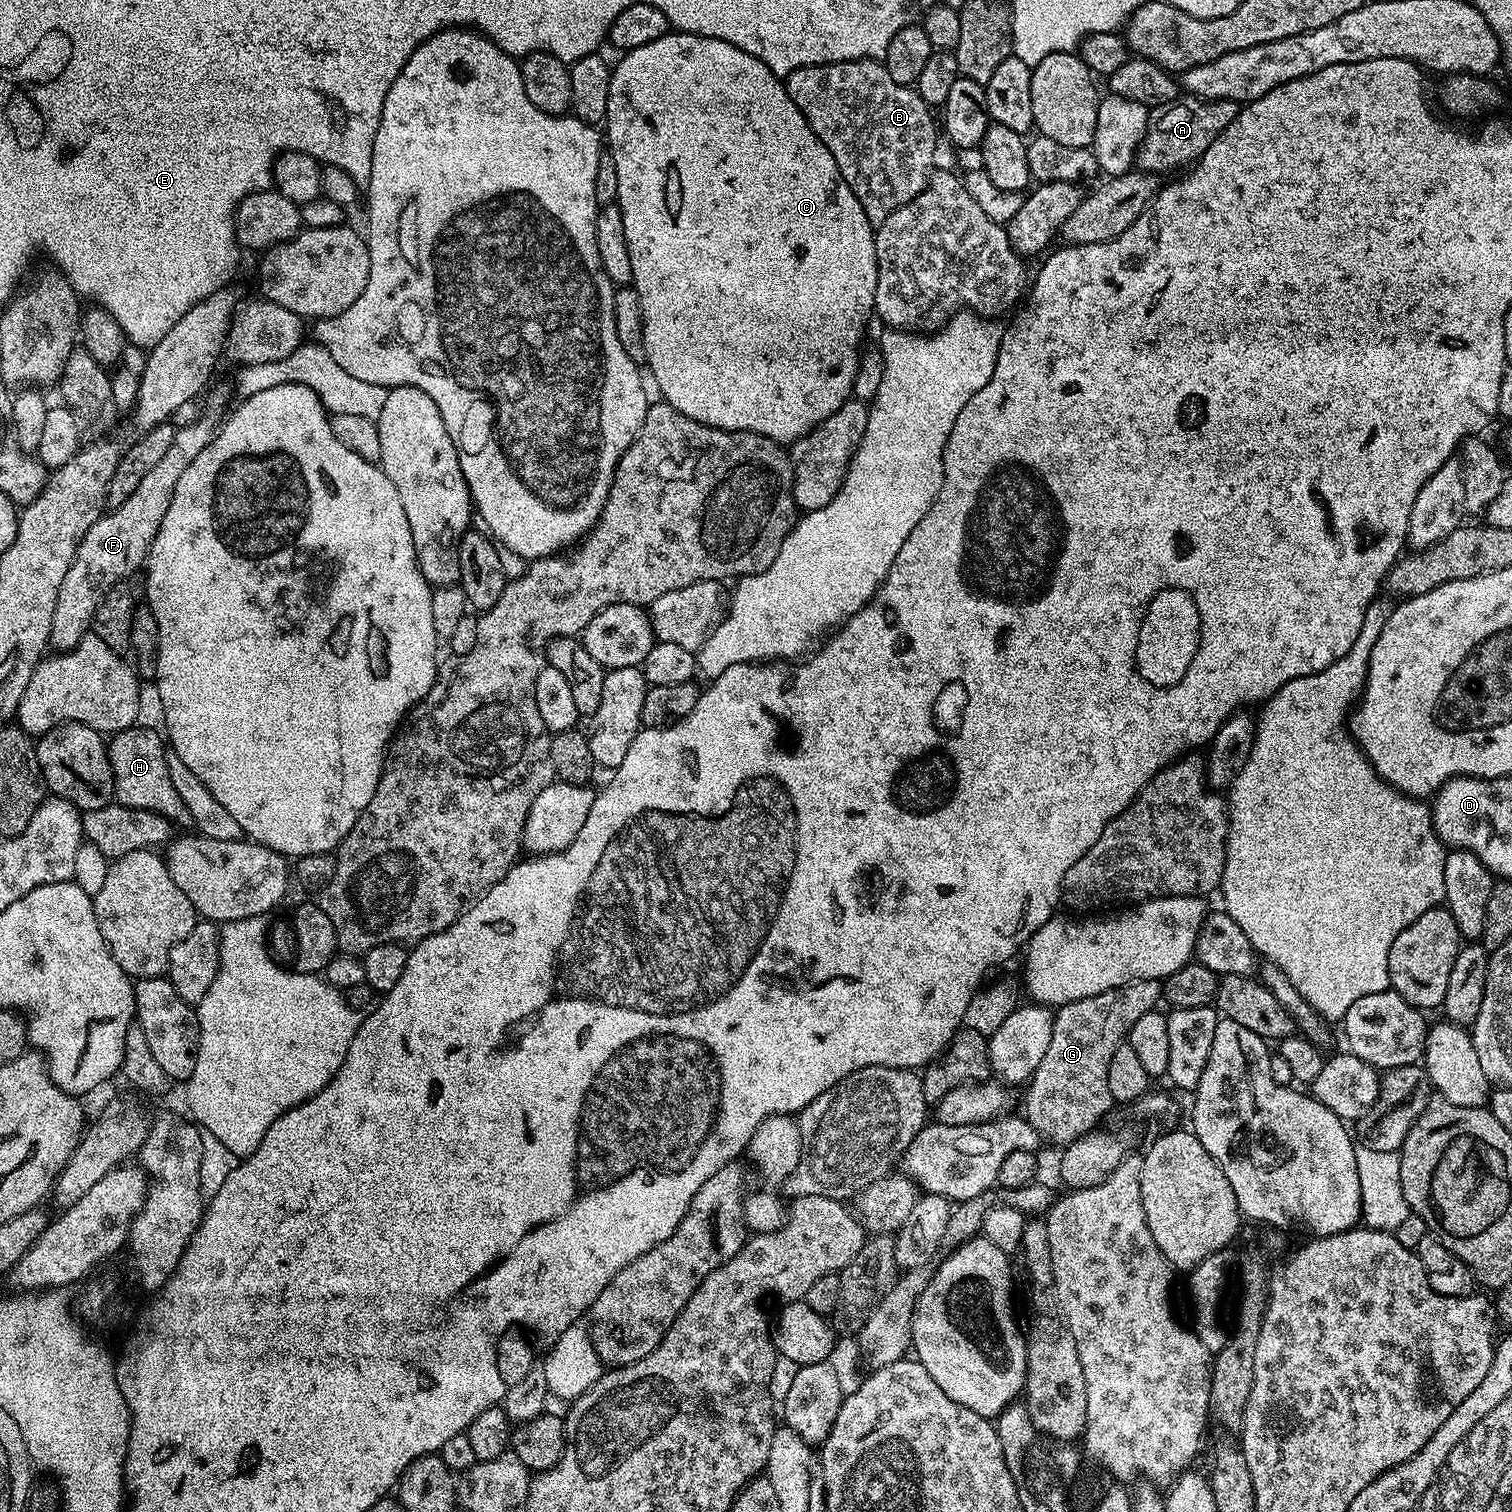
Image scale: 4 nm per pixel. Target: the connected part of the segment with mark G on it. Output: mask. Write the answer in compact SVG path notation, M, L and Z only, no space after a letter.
M1132 980L1129 984L1111 988L1102 994L1094 994L1090 998L1059 1005L1055 1009L1050 1047L1042 1062L1038 1062L1031 1079L1027 1081L1028 1093L1024 1096L1022 1109L1023 1115L1032 1123L1039 1136L1045 1141L1053 1140L1059 1146L1067 1146L1099 1125L1096 1123L1114 1108L1110 1086L1106 1086L1106 1070L1110 1070L1110 1058L1127 1037L1130 1026L1134 1026L1134 1022L1138 1022L1142 1014L1153 1011L1161 1000L1161 985L1157 981Z

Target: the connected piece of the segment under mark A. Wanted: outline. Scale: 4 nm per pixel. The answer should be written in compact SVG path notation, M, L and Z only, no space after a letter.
M1187 94L1159 104L1149 111L1148 129L1137 151L1136 164L1153 174L1161 174L1160 172L1166 172L1170 168L1183 169L1191 165L1212 145L1216 135L1226 130L1230 122L1234 122L1240 110L1241 105L1234 100L1207 101Z

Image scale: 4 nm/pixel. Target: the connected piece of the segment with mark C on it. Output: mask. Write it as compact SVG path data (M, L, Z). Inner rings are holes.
M669 30L669 31L668 31L668 32L667 32L667 33L666 33L666 35L665 35L665 36L663 36L663 37L662 37L662 38L658 38L658 39L657 39L657 40L655 40L655 41L654 41L654 42L646 42L646 46L638 46L638 47L637 47L637 48L635 48L635 49L634 49L634 50L630 50L630 51L629 51L629 52L625 52L625 53L623 53L623 55L621 55L621 56L620 56L620 57L619 57L619 58L620 58L620 59L621 59L621 60L620 60L620 61L618 61L618 62L617 62L617 64L614 64L614 67L613 67L613 68L612 68L612 77L611 77L611 78L610 78L610 98L609 98L609 99L608 99L608 115L607 115L607 117L606 117L606 125L607 125L607 124L608 124L608 136L607 136L607 132L606 132L606 148L607 148L607 151L609 151L609 152L611 152L611 154L612 154L612 156L613 156L613 158L614 158L614 163L615 163L615 169L616 169L616 170L617 170L617 174L618 174L618 192L617 192L617 198L616 198L616 201L615 201L615 203L617 203L617 204L619 204L619 205L620 205L620 213L621 213L621 214L622 214L622 226L626 226L626 246L627 246L627 247L628 247L628 249L629 249L629 250L630 250L630 266L631 266L631 267L632 267L632 284L633 284L633 285L634 285L634 287L635 287L635 290L636 290L636 293L637 293L637 294L638 294L638 298L639 298L639 299L640 299L640 301L641 301L641 302L642 302L642 322L643 322L643 323L644 323L644 349L645 349L645 350L646 350L646 367L648 367L648 368L649 368L649 370L650 370L650 371L652 371L652 376L653 376L653 378L654 378L654 379L656 379L656 384L657 384L657 386L658 386L658 387L660 387L660 392L661 392L661 394L662 394L662 395L664 395L664 396L661 396L661 397L662 397L662 400L663 400L663 403L665 403L665 404L669 404L669 405L670 405L670 406L674 406L674 410L678 410L678 411L679 411L679 412L681 412L681 413L682 413L682 414L686 414L686 418L694 418L694 419L695 419L695 420L696 420L696 421L697 421L697 422L698 422L698 423L699 423L699 424L705 424L705 425L706 425L706 426L710 426L710 427L711 427L711 428L725 428L725 429L726 429L726 430L730 430L730 431L731 431L731 432L757 432L757 433L758 433L758 434L762 434L762 435L763 435L763 436L769 436L769 437L770 437L770 438L771 438L771 439L772 439L772 440L774 440L774 441L776 441L776 443L777 443L777 444L779 444L779 445L781 445L781 446L788 446L788 445L791 445L791 443L792 443L792 441L794 441L794 440L797 440L797 439L798 439L798 438L802 438L802 437L803 437L803 436L805 436L805 435L806 435L806 434L807 434L807 432L809 432L809 430L810 430L810 429L812 429L812 428L816 428L816 427L818 427L818 425L819 425L819 424L820 424L820 423L822 423L822 421L824 421L824 420L825 420L825 419L826 419L826 418L830 418L830 414L834 414L834 410L838 410L838 406L842 406L842 405L843 405L843 404L845 404L845 402L847 402L847 400L849 400L849 398L850 398L850 397L851 397L851 396L852 396L852 387L853 387L853 386L854 386L854 378L855 378L855 377L856 377L856 371L857 371L857 370L858 370L858 366L859 366L859 365L860 365L860 354L861 354L861 351L862 351L862 343L861 343L861 344L860 344L860 339L862 339L862 338L863 338L863 336L864 336L864 327L866 327L866 326L867 326L867 324L868 324L868 315L869 315L869 316L870 316L870 317L871 317L871 316L872 316L872 315L873 315L873 312L874 312L874 309L875 309L875 307L876 307L876 287L877 287L877 286L878 286L878 266L877 266L877 265L876 265L876 233L875 233L875 231L874 231L874 226L873 226L873 225L872 225L872 223L871 223L871 222L870 222L870 218L866 218L866 210L865 210L865 209L864 209L864 207L863 207L863 206L862 206L862 202L858 202L858 198L857 198L857 197L856 197L856 195L855 195L855 194L854 194L854 190L850 190L850 186L849 186L849 185L848 185L848 183L847 183L847 182L846 182L846 181L845 181L845 180L844 180L844 179L843 179L843 178L842 178L842 170L838 170L838 162L834 162L834 154L830 154L830 150L829 150L829 149L828 149L828 147L826 147L826 145L824 145L824 143L822 143L822 142L821 142L821 140L819 140L819 138L818 138L818 137L817 137L817 136L816 136L816 135L815 135L815 134L814 134L814 130L813 130L813 129L812 129L812 128L811 128L811 127L810 127L810 126L809 126L809 125L808 125L808 123L807 123L807 122L806 122L806 118L805 118L805 117L804 117L804 115L803 115L803 114L802 114L802 110L798 110L798 106L794 106L794 102L793 102L793 101L792 101L792 99L791 99L791 98L790 98L790 94L789 94L789 93L788 93L788 90L787 90L787 87L786 87L786 84L785 84L785 81L784 81L784 80L783 80L783 79L781 79L781 77L779 77L779 76L777 76L777 75L776 75L776 73L775 73L775 72L772 72L772 71L771 71L771 70L770 70L770 66L766 66L766 62L762 62L762 61L761 61L761 60L759 60L759 59L758 59L758 58L754 58L754 54L746 54L746 50L738 50L738 46L730 46L730 42L722 42L722 41L721 41L721 40L719 40L719 39L718 39L718 38L710 38L710 37L709 37L709 36L695 36L695 35L694 35L694 34L690 34L690 33L689 33L689 32L677 32L677 31L675 31L675 30Z

